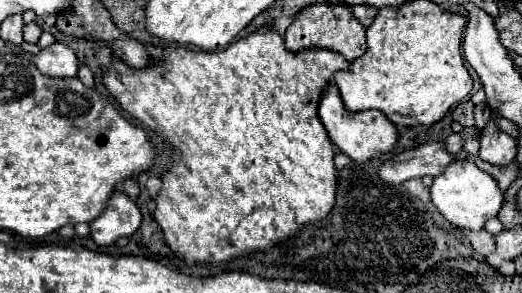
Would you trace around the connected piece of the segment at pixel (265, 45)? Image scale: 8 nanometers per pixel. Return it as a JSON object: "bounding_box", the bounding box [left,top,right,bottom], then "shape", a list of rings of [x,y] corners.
{"bounding_box":[103,30,399,266],"shape":[[[257,30],[219,52],[171,46],[165,48],[165,56],[155,66],[143,70],[129,68],[113,58],[111,68],[103,76],[111,96],[135,120],[159,132],[161,138],[179,150],[179,158],[161,178],[163,188],[155,200],[155,220],[169,248],[181,260],[189,266],[227,262],[291,240],[301,226],[323,220],[335,206],[335,146],[359,164],[389,154],[397,146],[399,132],[381,112],[365,110],[353,114],[343,108],[337,86],[331,84],[337,70],[349,70],[349,62],[337,52],[309,48],[293,54],[273,30]]]}

